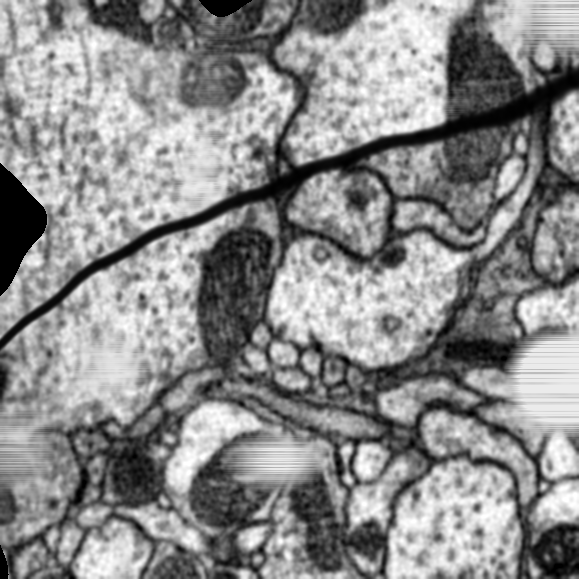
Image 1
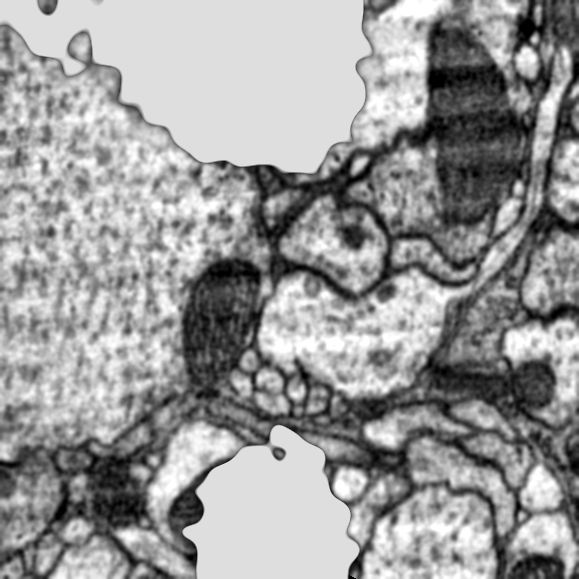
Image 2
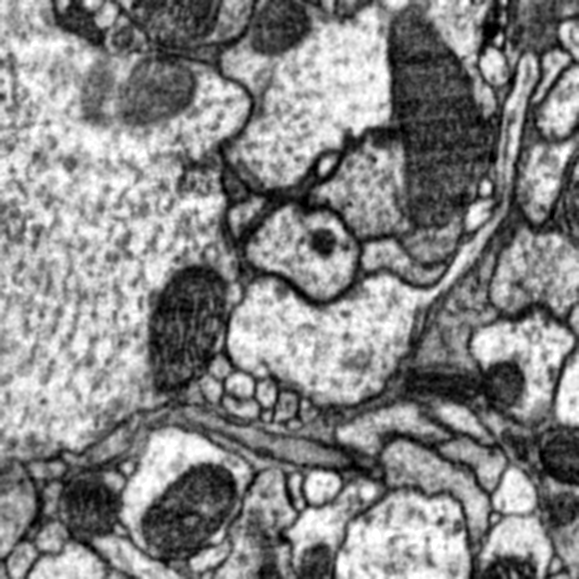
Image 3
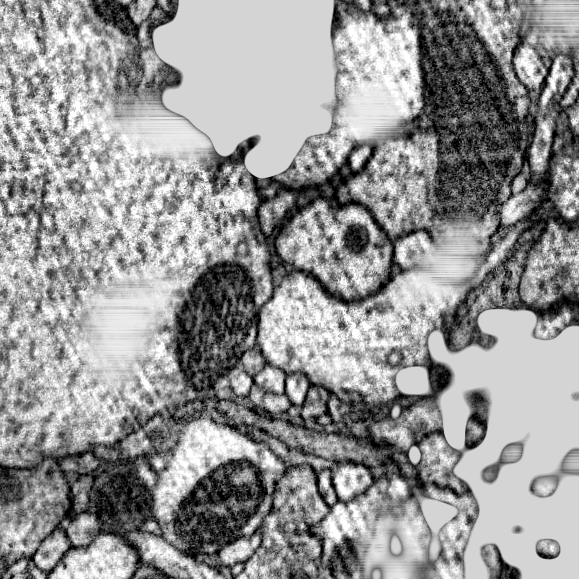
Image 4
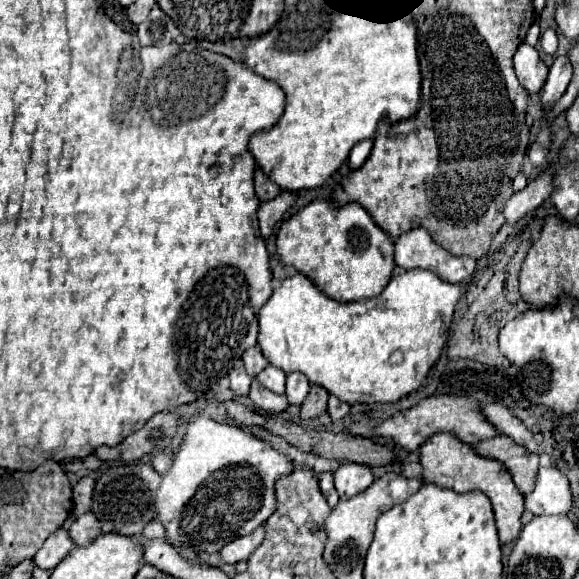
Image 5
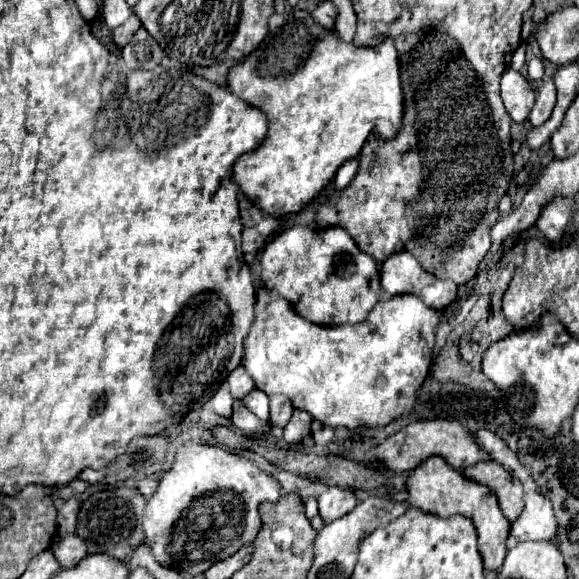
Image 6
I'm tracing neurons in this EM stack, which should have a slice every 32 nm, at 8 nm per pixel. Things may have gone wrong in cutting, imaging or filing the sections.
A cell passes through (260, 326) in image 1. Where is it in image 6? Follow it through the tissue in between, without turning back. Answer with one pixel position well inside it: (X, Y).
(241, 383)

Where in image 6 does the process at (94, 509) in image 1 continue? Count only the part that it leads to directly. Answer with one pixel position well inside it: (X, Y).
(72, 551)

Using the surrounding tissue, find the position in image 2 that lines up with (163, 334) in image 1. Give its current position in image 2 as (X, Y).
(149, 354)

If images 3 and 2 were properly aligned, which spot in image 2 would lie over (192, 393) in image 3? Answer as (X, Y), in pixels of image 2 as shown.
(222, 387)

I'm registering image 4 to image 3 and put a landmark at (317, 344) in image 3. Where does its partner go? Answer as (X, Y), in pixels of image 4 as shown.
(348, 340)

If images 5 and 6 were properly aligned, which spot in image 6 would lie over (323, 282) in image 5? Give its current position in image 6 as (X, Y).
(307, 306)

